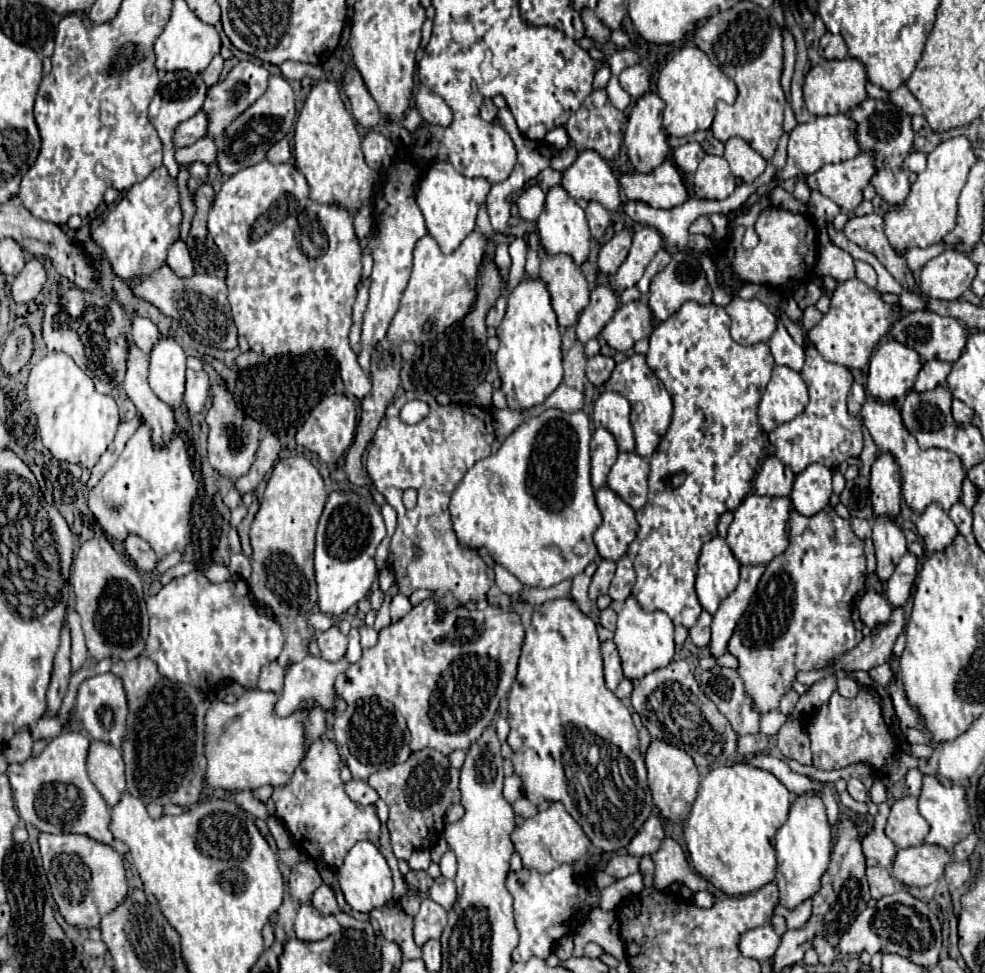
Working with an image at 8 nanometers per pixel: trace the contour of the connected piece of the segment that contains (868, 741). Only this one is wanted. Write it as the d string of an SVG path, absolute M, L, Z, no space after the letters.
M861 689L855 699L845 699L837 691L827 703L823 703L813 717L807 719L807 733L811 739L813 765L817 769L843 769L851 763L869 763L879 771L887 759L895 753L893 733L887 729L879 703L867 689Z

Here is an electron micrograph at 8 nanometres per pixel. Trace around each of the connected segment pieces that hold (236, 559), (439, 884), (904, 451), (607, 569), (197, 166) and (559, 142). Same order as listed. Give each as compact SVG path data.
M243 553L231 555L229 571L231 571L231 577L241 577L241 579L247 579L247 577L251 575L251 563L249 563L249 559L247 559Z
M443 875L433 879L433 885L429 887L429 897L439 903L441 907L445 907L447 911L453 909L453 903L457 899L457 893L455 893L455 881L451 879L445 879Z
M867 401L861 409L863 425L869 429L879 451L893 455L901 469L901 493L905 503L915 511L923 513L927 505L937 503L943 511L949 511L961 497L961 483L965 479L965 469L961 467L961 459L955 453L945 449L919 449L913 435L901 425L901 415L893 403L883 401Z
M599 561L599 567L595 571L595 575L591 577L591 585L589 585L589 599L595 601L599 595L607 595L611 579L615 575L615 563L613 561Z
M195 161L195 163L189 163L187 169L189 169L189 181L187 181L187 187L189 187L191 193L195 193L197 187L203 185L203 183L207 181L207 165Z
M557 127L557 129L553 129L545 135L545 141L551 143L553 147L557 147L557 149L565 149L567 143L569 143L569 137L567 137L567 131L563 127Z

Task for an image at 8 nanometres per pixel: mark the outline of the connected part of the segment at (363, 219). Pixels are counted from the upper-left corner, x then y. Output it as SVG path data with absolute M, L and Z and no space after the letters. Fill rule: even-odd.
M361 207L361 209L357 211L357 215L355 215L353 225L355 225L355 235L357 235L357 239L359 239L359 241L363 241L363 239L369 235L371 227L373 227L371 207Z

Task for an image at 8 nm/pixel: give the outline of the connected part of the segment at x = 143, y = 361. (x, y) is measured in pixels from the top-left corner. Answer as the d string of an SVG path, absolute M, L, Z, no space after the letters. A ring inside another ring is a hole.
M127 339L127 373L125 373L125 391L129 399L135 403L137 411L145 419L145 423L153 429L153 439L163 445L173 437L175 433L175 419L173 409L165 405L149 387L147 383L147 371L149 371L149 359L147 355L131 341Z

